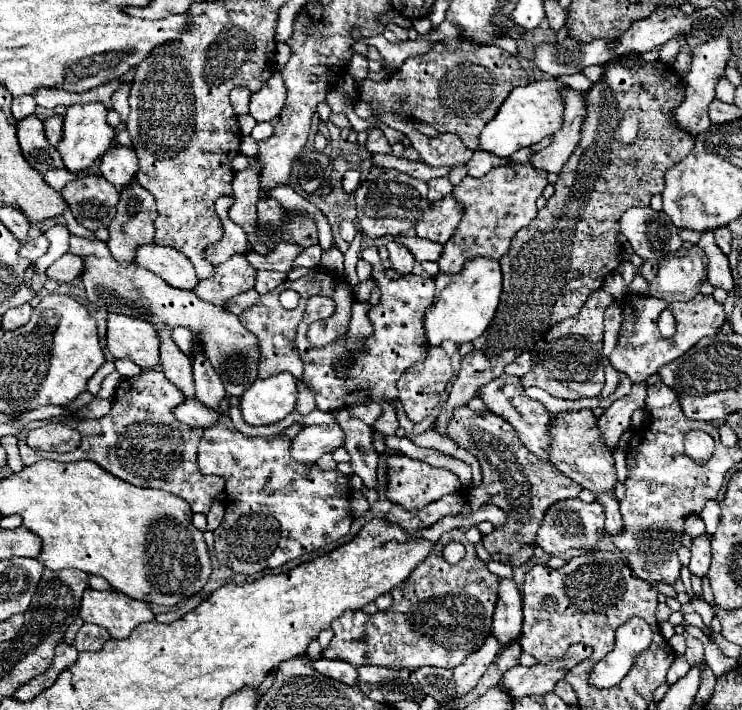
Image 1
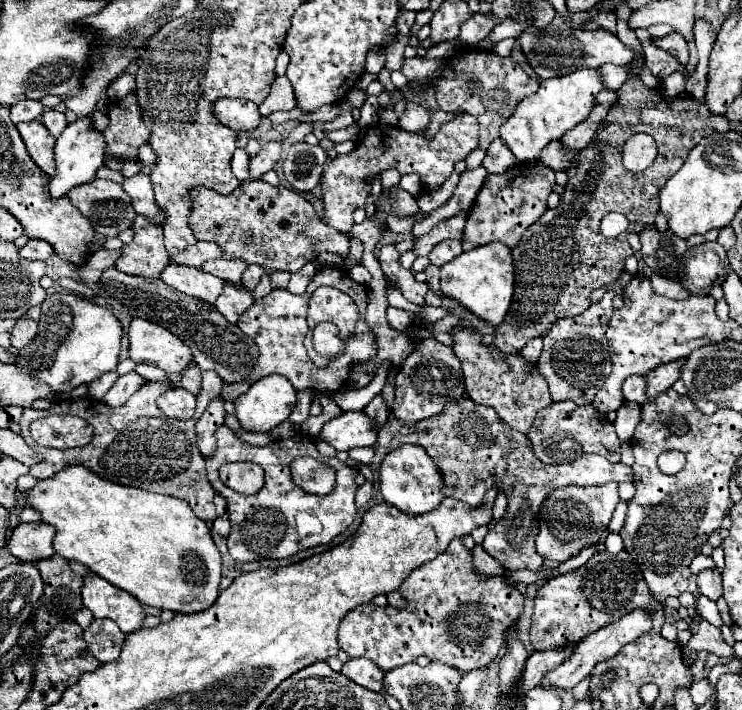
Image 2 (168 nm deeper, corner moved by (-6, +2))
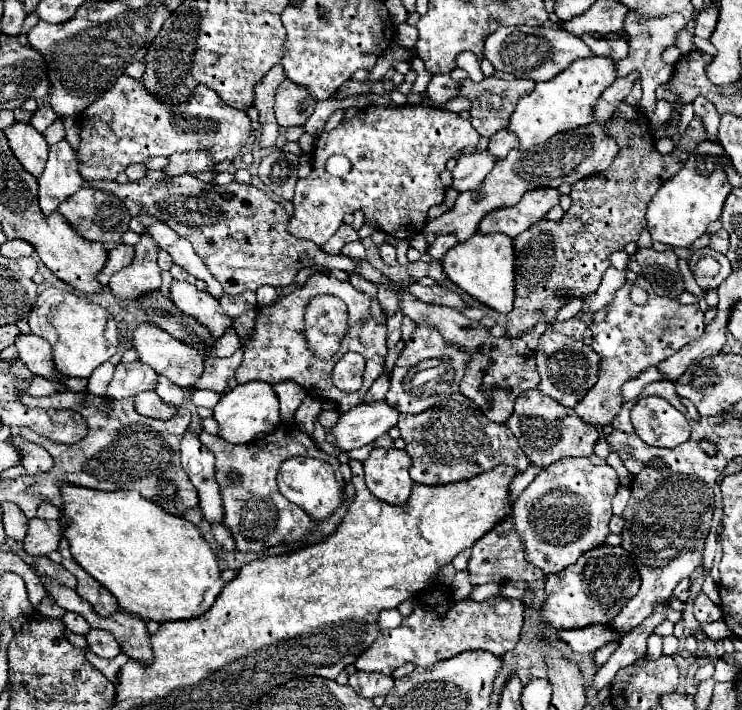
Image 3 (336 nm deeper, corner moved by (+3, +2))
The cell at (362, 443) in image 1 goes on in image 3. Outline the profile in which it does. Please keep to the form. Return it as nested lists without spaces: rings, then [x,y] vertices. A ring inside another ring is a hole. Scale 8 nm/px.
[[[384,370],[384,372],[378,376],[378,380],[370,386],[368,396],[370,396],[370,398],[374,398],[374,400],[382,400],[382,398],[386,396],[388,388],[390,388],[390,376],[388,376],[388,372]]]

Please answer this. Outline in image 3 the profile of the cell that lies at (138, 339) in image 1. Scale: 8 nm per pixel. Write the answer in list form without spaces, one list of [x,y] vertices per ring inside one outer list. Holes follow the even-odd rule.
[[[152,324],[138,326],[134,330],[134,348],[138,350],[140,362],[152,366],[158,374],[166,376],[168,380],[172,380],[174,384],[178,384],[182,388],[194,386],[196,380],[204,372],[204,356],[194,346],[188,346],[188,344],[172,338],[166,330],[158,328],[158,326],[152,326]]]

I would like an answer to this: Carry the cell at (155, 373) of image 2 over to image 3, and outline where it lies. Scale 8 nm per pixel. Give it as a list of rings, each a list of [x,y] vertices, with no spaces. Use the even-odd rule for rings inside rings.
[[[160,376],[160,382],[156,386],[156,394],[168,406],[174,406],[174,408],[180,408],[182,406],[182,398],[184,398],[182,388],[176,386],[174,382],[168,382],[168,378],[164,378],[164,376]]]

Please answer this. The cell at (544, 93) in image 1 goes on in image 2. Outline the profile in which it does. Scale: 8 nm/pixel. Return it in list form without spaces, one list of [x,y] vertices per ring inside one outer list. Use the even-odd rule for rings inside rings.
[[[575,70],[573,74],[561,78],[541,80],[539,90],[531,96],[525,96],[523,102],[517,104],[515,112],[501,126],[499,138],[519,162],[537,160],[547,142],[559,140],[567,130],[575,128],[585,116],[589,116],[595,102],[595,94],[601,90],[603,86],[597,70]]]

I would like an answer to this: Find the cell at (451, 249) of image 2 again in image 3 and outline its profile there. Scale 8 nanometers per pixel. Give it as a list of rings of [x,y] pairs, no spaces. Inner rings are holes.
[[[442,234],[442,236],[438,236],[438,238],[432,242],[432,246],[428,248],[428,254],[430,254],[434,260],[438,260],[438,258],[442,258],[452,246],[456,246],[456,244],[458,244],[458,240],[456,240],[454,234]]]

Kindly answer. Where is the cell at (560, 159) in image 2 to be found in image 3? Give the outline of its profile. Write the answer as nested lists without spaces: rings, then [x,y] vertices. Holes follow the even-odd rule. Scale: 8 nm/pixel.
[[[592,122],[588,126],[580,126],[576,130],[556,134],[544,146],[532,146],[530,150],[510,150],[510,154],[502,160],[494,162],[494,168],[484,178],[480,188],[470,192],[460,192],[456,204],[444,212],[436,220],[428,220],[424,226],[424,234],[438,232],[448,234],[454,232],[460,242],[468,240],[476,230],[480,220],[498,208],[508,208],[520,202],[520,198],[536,188],[558,188],[560,184],[576,184],[582,178],[598,176],[608,170],[618,154],[618,144],[606,134],[604,122]]]

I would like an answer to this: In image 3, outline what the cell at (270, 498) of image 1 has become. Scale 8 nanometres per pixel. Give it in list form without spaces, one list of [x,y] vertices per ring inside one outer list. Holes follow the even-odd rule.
[[[280,424],[271,434],[260,438],[258,446],[228,446],[228,442],[224,442],[220,436],[208,434],[204,430],[198,438],[216,456],[216,480],[222,488],[226,528],[232,532],[236,540],[236,550],[240,552],[260,552],[276,544],[294,542],[316,528],[316,522],[312,522],[304,510],[300,510],[296,504],[292,504],[278,492],[276,474],[284,460],[292,456],[320,458],[332,466],[336,480],[344,484],[344,478],[340,474],[340,462],[334,456],[322,452],[314,444],[312,436],[302,432],[296,424],[295,428],[290,424]],[[230,476],[240,478],[234,480]]]

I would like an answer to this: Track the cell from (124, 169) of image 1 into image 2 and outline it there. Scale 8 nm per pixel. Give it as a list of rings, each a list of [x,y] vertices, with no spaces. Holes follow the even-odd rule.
[[[139,172],[131,178],[125,178],[123,190],[133,198],[133,208],[141,216],[149,216],[153,222],[163,224],[165,218],[161,216],[161,210],[157,208],[155,196],[153,196],[153,186],[149,182],[149,176]]]

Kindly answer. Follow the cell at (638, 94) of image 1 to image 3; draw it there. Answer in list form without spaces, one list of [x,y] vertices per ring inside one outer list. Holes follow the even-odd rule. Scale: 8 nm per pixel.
[[[622,102],[616,108],[614,116],[608,120],[608,134],[620,146],[620,152],[618,152],[616,160],[612,162],[610,170],[604,172],[604,176],[600,176],[600,178],[584,178],[572,186],[572,192],[570,192],[572,208],[564,214],[564,218],[560,222],[540,220],[532,228],[528,228],[526,232],[522,232],[520,236],[514,238],[516,302],[514,302],[514,310],[508,314],[508,326],[506,326],[508,334],[506,336],[522,336],[528,328],[536,326],[542,320],[552,324],[556,318],[556,312],[566,304],[566,302],[556,302],[556,298],[552,298],[552,290],[564,290],[564,286],[568,286],[568,290],[572,290],[574,298],[576,296],[582,298],[582,296],[594,292],[600,286],[604,272],[610,268],[610,254],[614,250],[622,250],[628,242],[636,242],[640,232],[646,228],[644,214],[646,214],[646,208],[648,208],[648,202],[652,200],[652,196],[658,192],[658,188],[666,180],[670,180],[684,166],[686,158],[696,150],[696,146],[706,140],[704,128],[700,126],[700,118],[694,118],[690,122],[686,134],[682,134],[680,146],[672,154],[662,156],[652,146],[650,126],[648,126],[648,120],[642,114],[642,110],[628,106],[626,102]]]

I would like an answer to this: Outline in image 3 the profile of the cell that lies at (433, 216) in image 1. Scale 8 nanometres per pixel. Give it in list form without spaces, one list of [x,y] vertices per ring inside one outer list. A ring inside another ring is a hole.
[[[474,150],[474,152],[462,154],[452,172],[452,178],[454,178],[452,186],[458,192],[476,190],[476,186],[480,186],[486,174],[492,170],[494,160],[496,158],[488,150]]]

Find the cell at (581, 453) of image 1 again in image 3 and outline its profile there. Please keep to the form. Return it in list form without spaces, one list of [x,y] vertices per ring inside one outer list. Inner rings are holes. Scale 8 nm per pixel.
[[[538,388],[526,390],[516,398],[514,412],[506,424],[518,438],[518,444],[526,452],[528,460],[542,468],[548,468],[550,464],[568,456],[592,456],[594,444],[600,438],[598,430],[582,422],[582,418],[574,412],[574,408],[558,404],[556,400],[544,396]]]

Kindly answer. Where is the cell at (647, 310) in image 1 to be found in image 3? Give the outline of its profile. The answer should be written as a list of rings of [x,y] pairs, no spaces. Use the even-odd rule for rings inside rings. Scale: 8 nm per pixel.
[[[638,278],[634,282],[626,282],[624,288],[616,292],[616,298],[608,306],[608,314],[602,322],[596,322],[592,326],[594,342],[592,348],[600,356],[600,370],[596,384],[586,392],[586,396],[576,404],[578,416],[596,428],[604,428],[610,424],[622,410],[624,398],[622,398],[622,384],[636,378],[640,372],[644,372],[648,366],[658,366],[668,356],[676,354],[680,348],[684,348],[688,342],[700,338],[704,332],[704,312],[698,304],[682,304],[678,300],[668,300],[658,294],[654,294],[648,280]],[[632,286],[640,286],[648,294],[648,302],[644,306],[636,306],[630,300]]]

